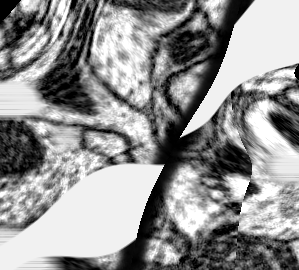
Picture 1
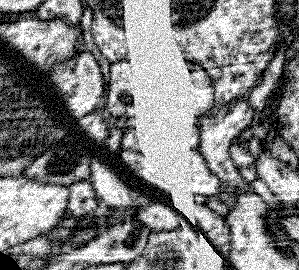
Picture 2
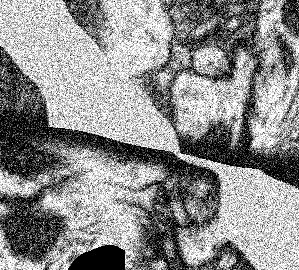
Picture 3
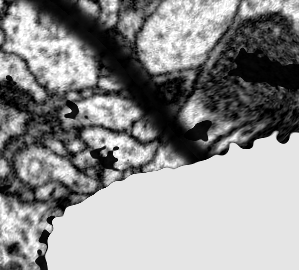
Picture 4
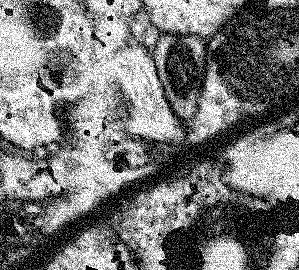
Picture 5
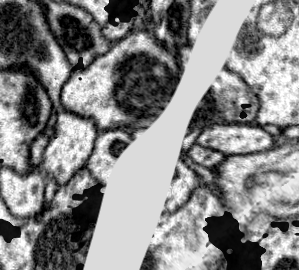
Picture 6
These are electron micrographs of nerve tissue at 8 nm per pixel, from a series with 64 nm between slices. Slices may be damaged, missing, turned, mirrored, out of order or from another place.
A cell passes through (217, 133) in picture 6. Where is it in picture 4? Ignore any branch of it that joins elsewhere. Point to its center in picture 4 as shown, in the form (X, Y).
(108, 110)

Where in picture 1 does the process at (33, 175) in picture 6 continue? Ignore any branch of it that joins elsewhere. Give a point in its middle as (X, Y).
(32, 43)

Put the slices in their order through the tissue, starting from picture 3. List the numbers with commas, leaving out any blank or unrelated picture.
3, 1, 5, 4, 2, 6

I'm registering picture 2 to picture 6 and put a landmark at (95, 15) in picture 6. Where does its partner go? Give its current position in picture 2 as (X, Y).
(53, 190)

